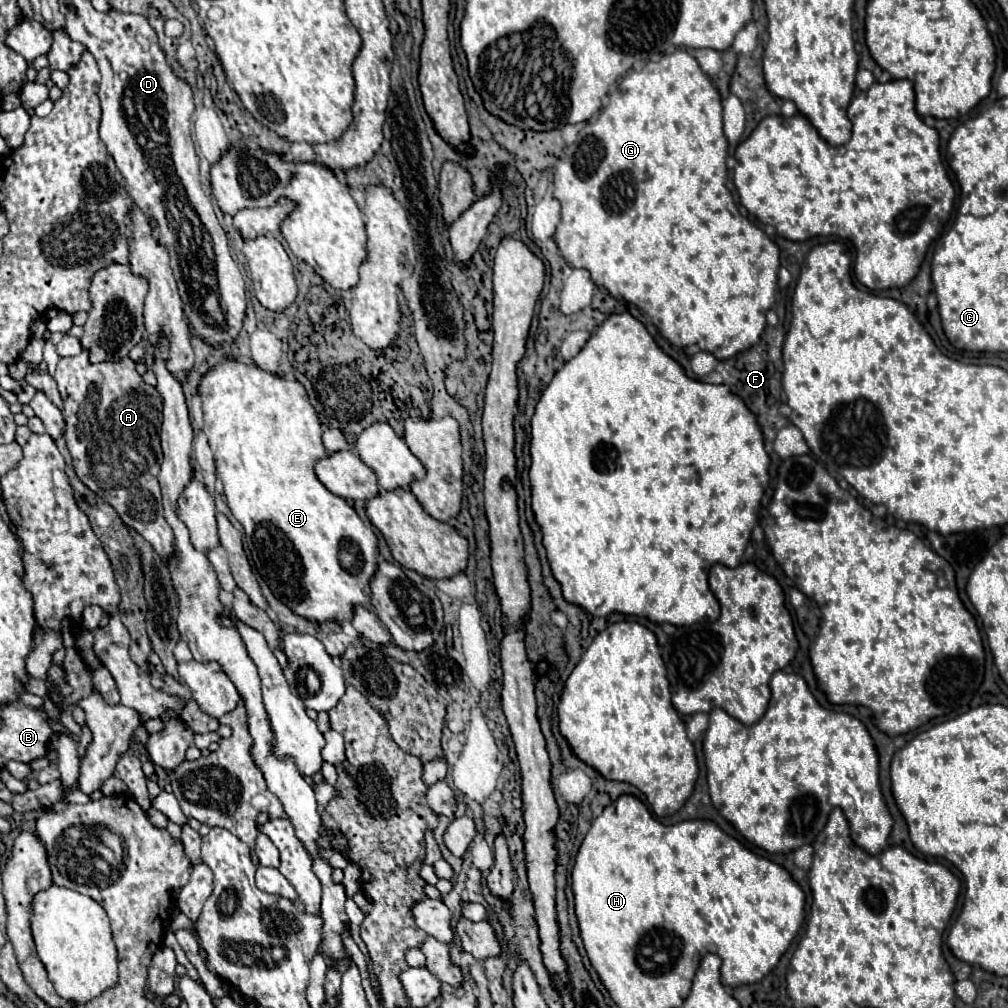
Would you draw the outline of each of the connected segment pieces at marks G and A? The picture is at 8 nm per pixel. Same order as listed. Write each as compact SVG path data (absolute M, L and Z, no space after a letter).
M675 50L673 54L661 54L649 62L635 62L631 70L627 70L613 86L609 86L606 96L609 104L597 116L597 120L589 122L583 130L579 130L577 142L567 146L563 156L559 158L553 170L553 198L561 202L561 220L557 224L555 242L559 246L561 256L573 268L589 270L593 282L599 288L605 288L611 296L621 296L623 300L635 304L643 310L651 322L659 328L659 332L673 344L683 348L687 356L697 352L709 352L717 360L727 360L737 352L749 350L759 342L759 336L765 328L765 314L775 302L777 292L777 270L779 270L779 248L771 242L761 228L751 224L745 216L739 214L731 192L725 186L727 180L727 138L723 134L721 120L721 98L709 78L701 72L697 60L687 50Z
M85 350L77 356L61 358L55 380L63 398L63 416L67 422L65 440L79 480L111 504L121 520L129 528L135 528L135 532L157 550L161 560L169 564L173 530L163 516L161 490L157 484L159 460L151 446L157 442L157 430L161 428L159 392L143 382L131 358L89 364Z

